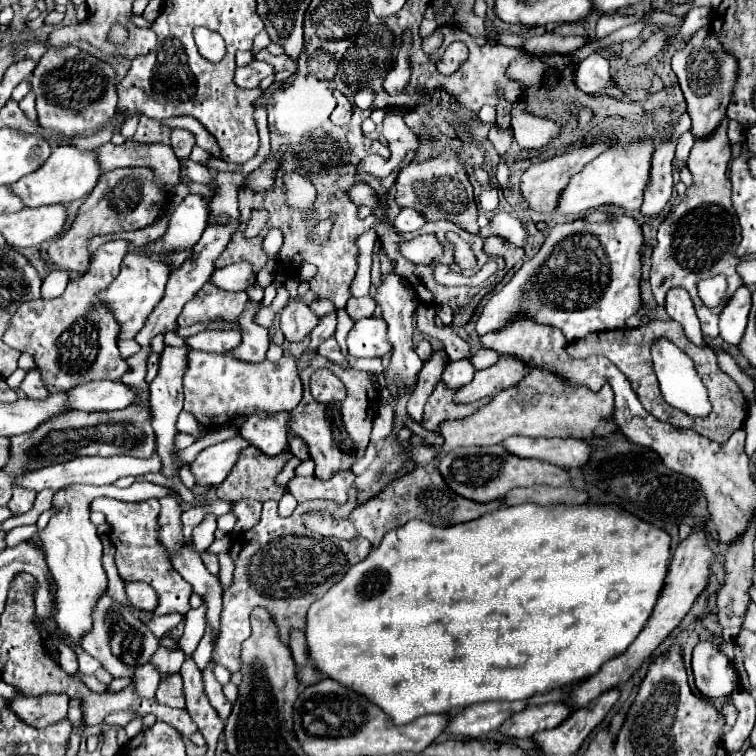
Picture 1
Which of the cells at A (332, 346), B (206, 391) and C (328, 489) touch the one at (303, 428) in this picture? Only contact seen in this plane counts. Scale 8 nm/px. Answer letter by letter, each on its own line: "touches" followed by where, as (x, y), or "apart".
A: touches (334, 363)
B: touches (302, 391)
C: touches (332, 475)

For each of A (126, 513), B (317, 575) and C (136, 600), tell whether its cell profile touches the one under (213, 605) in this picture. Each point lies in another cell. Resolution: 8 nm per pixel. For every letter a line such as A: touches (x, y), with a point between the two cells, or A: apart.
A: touches (181, 575)
B: touches (219, 614)
C: apart

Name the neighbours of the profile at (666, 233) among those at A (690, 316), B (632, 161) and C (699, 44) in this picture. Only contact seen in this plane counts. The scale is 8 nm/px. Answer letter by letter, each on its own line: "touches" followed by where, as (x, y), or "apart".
A: touches (693, 306)
B: apart
C: touches (713, 130)

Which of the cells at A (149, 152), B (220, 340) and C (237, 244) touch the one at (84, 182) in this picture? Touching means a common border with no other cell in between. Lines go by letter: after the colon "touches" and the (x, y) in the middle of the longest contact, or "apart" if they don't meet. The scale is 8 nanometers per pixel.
A: touches (96, 160)
B: apart
C: apart

